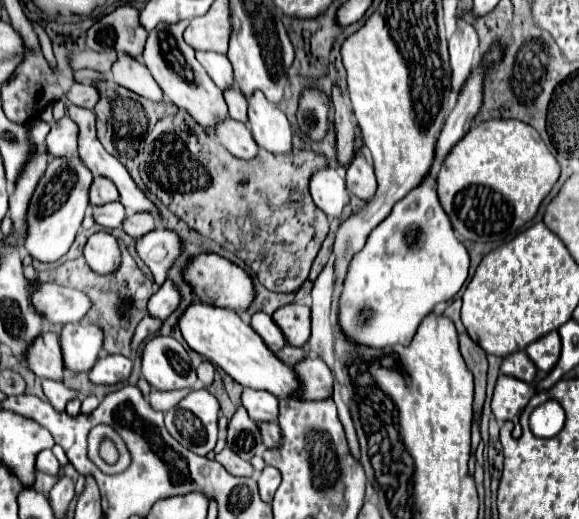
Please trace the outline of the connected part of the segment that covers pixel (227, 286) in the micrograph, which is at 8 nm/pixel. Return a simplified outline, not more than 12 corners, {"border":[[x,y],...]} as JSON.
{"border":[[217,254],[185,270],[203,304],[245,314],[255,300],[247,270]]}

